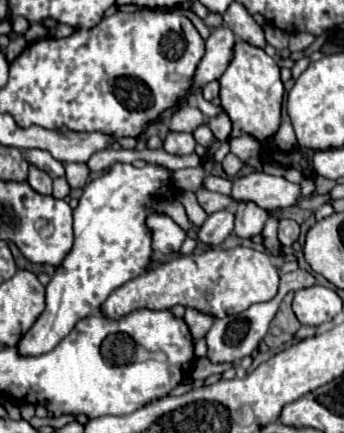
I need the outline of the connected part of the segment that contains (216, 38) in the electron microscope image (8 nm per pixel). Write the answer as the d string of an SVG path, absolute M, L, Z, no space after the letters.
M219 26L211 32L211 36L207 38L207 52L197 68L191 92L195 92L199 86L205 86L211 80L217 80L227 70L227 64L231 64L235 56L235 44L237 38L231 32L231 28Z

